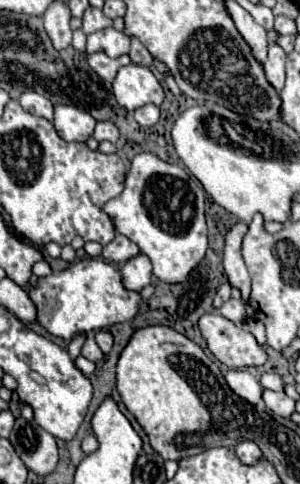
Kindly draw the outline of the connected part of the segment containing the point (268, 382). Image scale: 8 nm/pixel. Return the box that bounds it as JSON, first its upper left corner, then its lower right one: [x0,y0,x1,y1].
[260,373,284,391]

